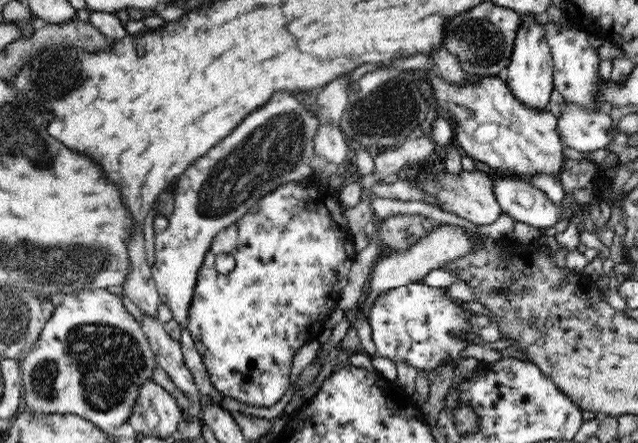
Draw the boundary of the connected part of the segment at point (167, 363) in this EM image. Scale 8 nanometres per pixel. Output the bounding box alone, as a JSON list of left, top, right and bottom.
[139,315,202,418]

